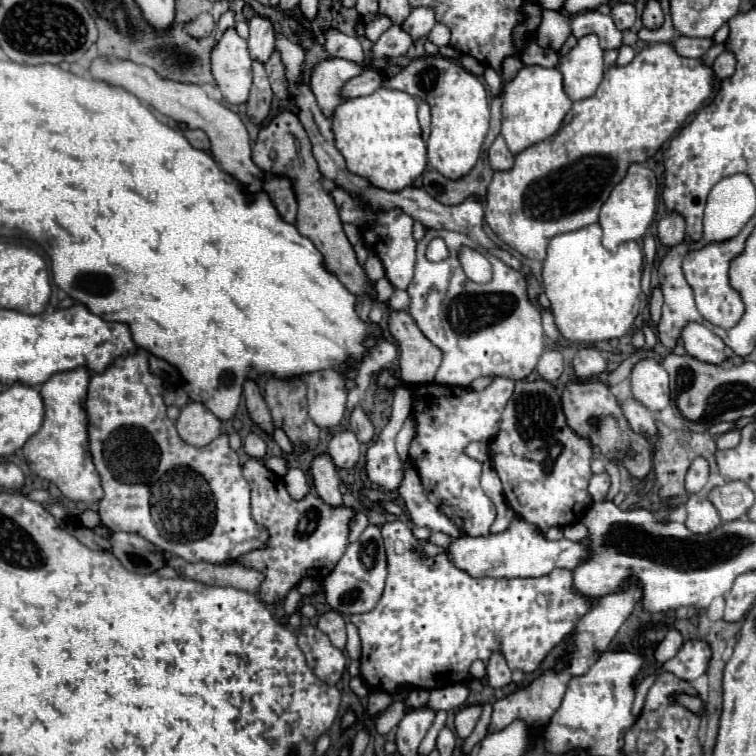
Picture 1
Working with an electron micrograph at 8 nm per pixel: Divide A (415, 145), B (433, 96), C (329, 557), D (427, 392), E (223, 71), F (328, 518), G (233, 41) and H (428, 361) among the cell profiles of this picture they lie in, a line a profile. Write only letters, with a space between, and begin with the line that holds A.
A
B
C F
D
E G
H

